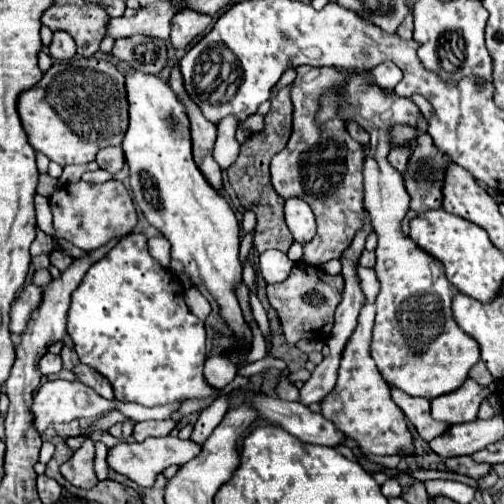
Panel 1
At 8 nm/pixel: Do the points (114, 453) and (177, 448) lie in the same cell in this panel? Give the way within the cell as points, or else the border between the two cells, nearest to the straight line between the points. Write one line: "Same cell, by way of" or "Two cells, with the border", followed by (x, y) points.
Same cell, by way of (121, 465), (177, 456)

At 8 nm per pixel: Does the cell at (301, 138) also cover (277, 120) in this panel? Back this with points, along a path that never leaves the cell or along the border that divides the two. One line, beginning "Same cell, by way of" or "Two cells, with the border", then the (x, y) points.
Two cells, with the border (285, 200), (273, 188), (270, 165), (271, 160), (286, 147), (292, 134), (293, 105), (290, 99), (291, 86)

